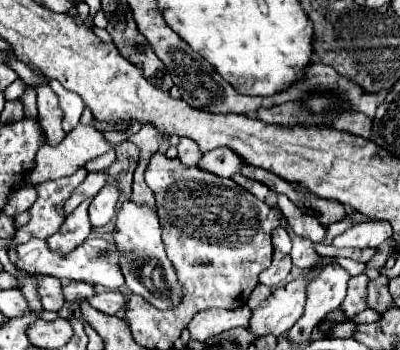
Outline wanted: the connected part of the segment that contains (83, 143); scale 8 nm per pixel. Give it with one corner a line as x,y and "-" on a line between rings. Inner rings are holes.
79,124
75,130
71,130
71,132
65,136
65,140
63,140
59,146
49,146
49,144
41,146
41,150
39,150
37,156
35,156
35,170
27,176
27,182
31,180
31,184
37,186
37,184
43,184
43,182
47,182
47,180
57,180
57,178
63,178
63,176
71,176
71,174
75,174
79,168
83,168
89,160
93,160
93,158
105,154
107,150
116,150
117,147
118,145
116,144
109,144
109,142
103,138
103,134
101,134
99,130
95,130
93,126
83,126
83,124

